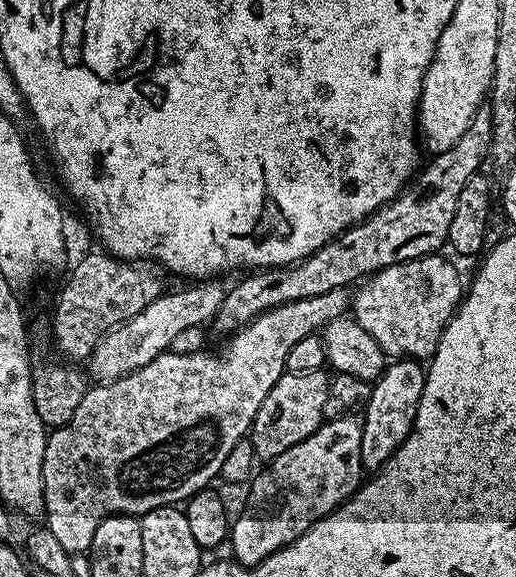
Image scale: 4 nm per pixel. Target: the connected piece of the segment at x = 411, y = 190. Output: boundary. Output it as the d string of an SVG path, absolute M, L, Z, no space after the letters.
M481 107L473 115L473 123L465 127L465 135L449 147L449 151L441 151L434 154L431 162L424 164L414 174L413 180L404 188L399 196L393 198L376 211L370 213L366 219L358 225L343 230L338 237L332 237L326 245L306 257L304 261L297 261L294 265L285 265L282 269L265 269L252 272L240 285L226 290L223 305L215 314L214 324L219 324L226 331L234 331L244 323L252 321L254 317L264 313L266 309L275 309L278 305L285 305L297 299L309 299L313 295L325 295L325 291L341 289L344 286L351 287L371 276L372 273L380 273L385 267L393 267L397 263L412 261L418 257L430 257L440 252L439 248L447 245L449 227L453 224L453 214L457 211L457 198L461 195L465 183L473 179L473 175L484 167L483 160L488 160L493 139L493 123L491 122L490 108Z

